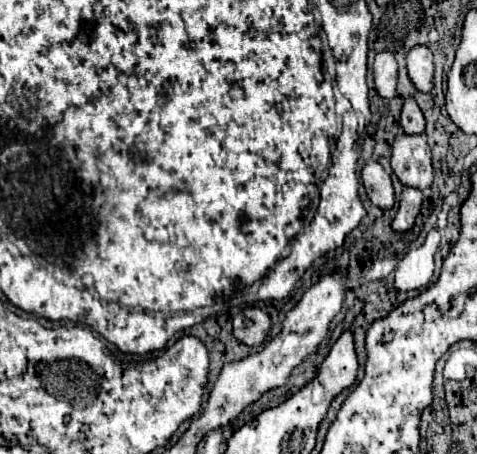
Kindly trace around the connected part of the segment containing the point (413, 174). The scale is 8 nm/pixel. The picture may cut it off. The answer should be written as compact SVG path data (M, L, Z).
M399 134L391 148L391 168L405 186L425 190L433 182L431 150L423 134Z

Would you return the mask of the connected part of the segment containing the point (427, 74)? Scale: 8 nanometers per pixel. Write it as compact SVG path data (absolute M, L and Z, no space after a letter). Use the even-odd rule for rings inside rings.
M427 44L411 48L407 54L407 70L417 90L429 92L433 88L433 54Z

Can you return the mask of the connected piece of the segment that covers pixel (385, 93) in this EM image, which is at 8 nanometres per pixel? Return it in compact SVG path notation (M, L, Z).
M389 50L377 52L373 64L373 76L375 76L375 90L379 92L379 96L393 98L397 84L397 62Z

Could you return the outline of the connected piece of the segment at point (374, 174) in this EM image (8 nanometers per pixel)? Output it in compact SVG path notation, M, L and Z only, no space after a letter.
M369 160L369 162L363 166L361 178L363 178L363 184L365 184L367 196L371 198L371 202L373 202L375 206L379 206L381 210L393 208L393 204L395 204L393 184L391 184L389 174L383 170L383 166L381 166L379 162Z

